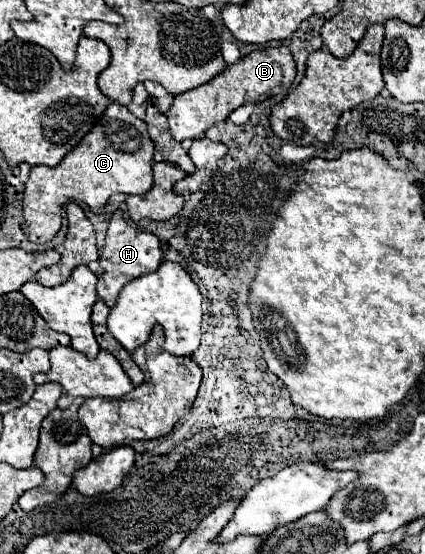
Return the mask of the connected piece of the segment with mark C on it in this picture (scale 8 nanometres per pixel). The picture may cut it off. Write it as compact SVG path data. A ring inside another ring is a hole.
M111 103L105 109L103 123L95 125L87 137L81 139L81 145L61 161L61 165L31 167L23 197L27 237L33 243L51 241L61 229L63 205L71 201L87 205L93 213L101 213L113 193L147 193L153 187L153 153L155 147L145 121L131 115L127 107Z

